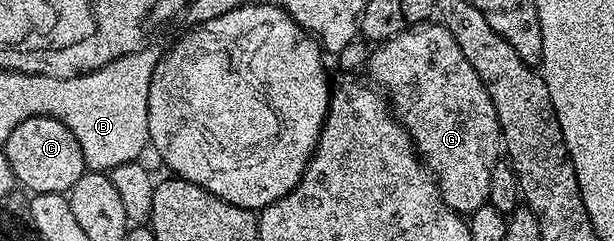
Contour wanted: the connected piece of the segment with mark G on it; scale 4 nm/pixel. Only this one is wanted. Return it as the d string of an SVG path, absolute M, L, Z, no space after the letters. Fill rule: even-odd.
M442 24L432 25L413 26L381 41L368 58L367 77L386 95L400 125L412 138L417 155L436 179L440 199L457 214L468 216L488 201L490 172L494 172L494 164L502 154L500 121L478 72L474 72L470 60L462 56L458 40L454 40Z

